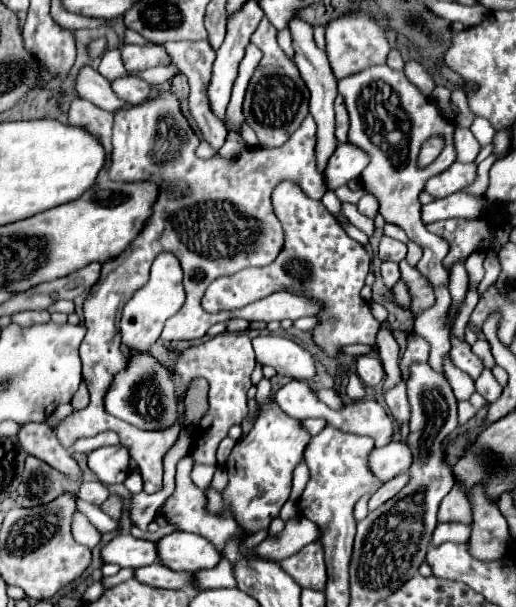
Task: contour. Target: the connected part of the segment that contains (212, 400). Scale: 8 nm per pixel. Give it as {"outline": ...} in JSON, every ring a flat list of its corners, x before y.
{"outline":[[219,334,215,338,205,340,201,346,187,348,179,354,179,360,173,368,173,380,177,380,179,396,193,378,203,376,209,382,209,409,199,426,203,434,197,434,197,444,193,450,195,462,215,466,217,464,215,452,219,442,227,436,231,426,241,424,241,420,248,415,248,398,245,394,251,388,253,370,255,370,255,352,253,352,251,339,246,334]]}

